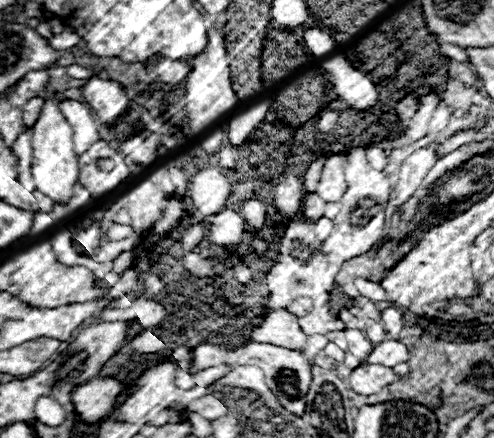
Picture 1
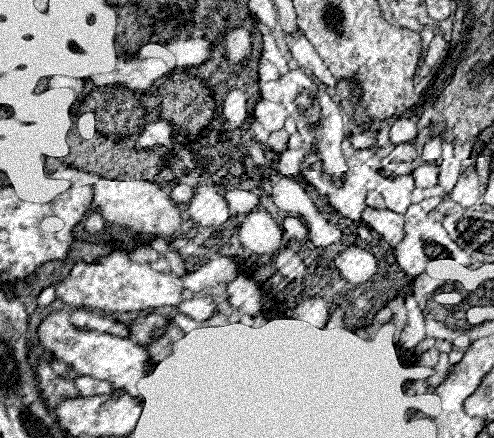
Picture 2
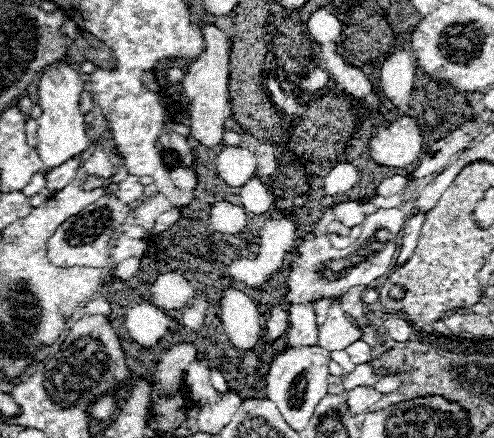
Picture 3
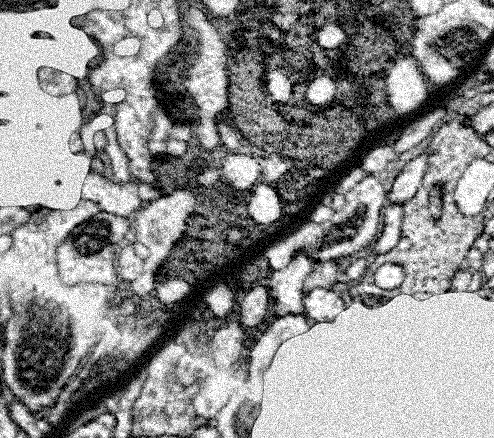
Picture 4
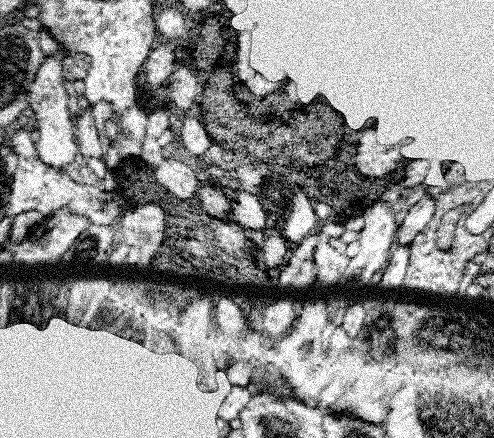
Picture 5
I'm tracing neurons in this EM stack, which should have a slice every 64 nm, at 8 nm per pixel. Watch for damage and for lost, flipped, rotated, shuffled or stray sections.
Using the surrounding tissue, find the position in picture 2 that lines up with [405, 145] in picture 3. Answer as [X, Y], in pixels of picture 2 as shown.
[237, 38]

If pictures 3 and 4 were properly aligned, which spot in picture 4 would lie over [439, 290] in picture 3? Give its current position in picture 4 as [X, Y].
[429, 280]

